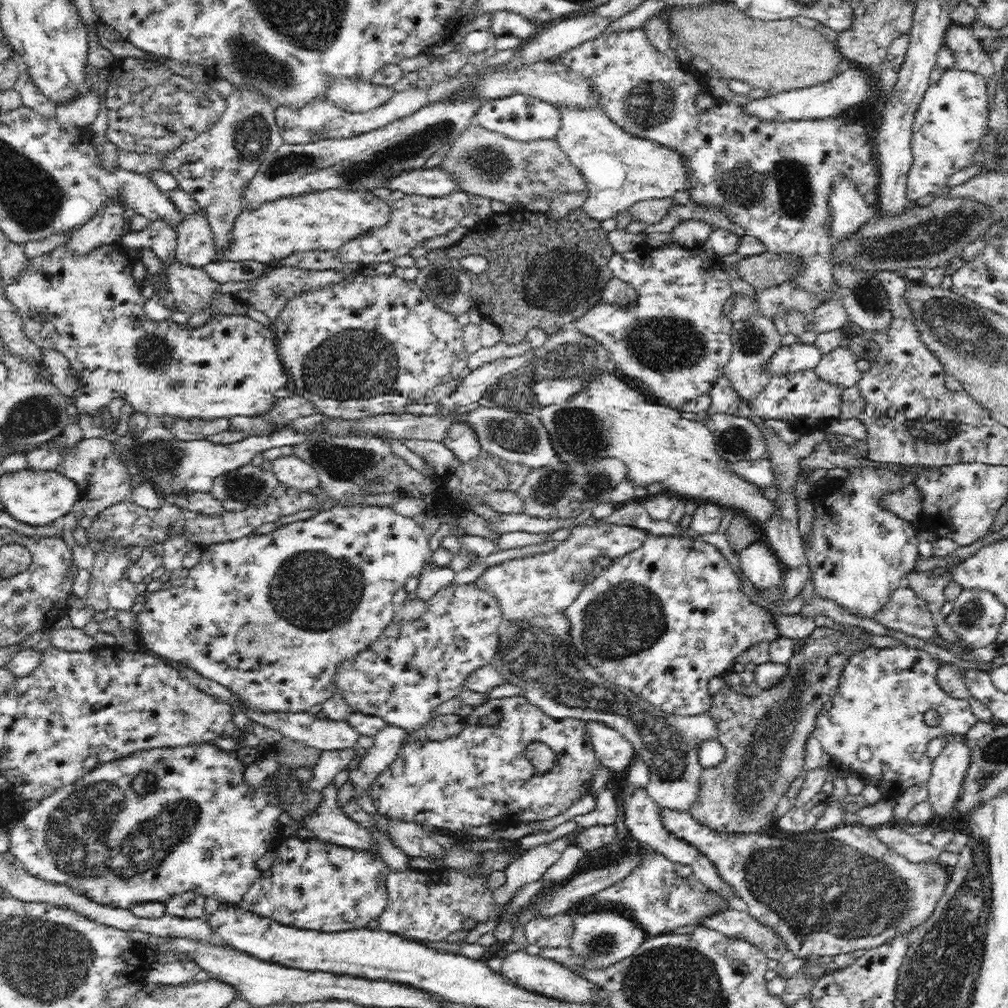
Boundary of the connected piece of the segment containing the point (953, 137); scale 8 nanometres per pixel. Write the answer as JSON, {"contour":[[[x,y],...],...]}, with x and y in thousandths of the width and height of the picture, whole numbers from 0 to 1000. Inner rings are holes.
{"contour":[[[948,66],[946,68],[938,70],[935,75],[933,75],[933,79],[929,81],[929,83],[922,85],[919,93],[915,96],[915,99],[911,102],[911,107],[907,112],[907,123],[905,128],[906,134],[906,162],[901,170],[900,175],[900,196],[903,202],[907,202],[909,198],[919,194],[919,192],[929,192],[934,193],[938,189],[938,182],[940,177],[946,173],[946,171],[950,169],[954,169],[961,165],[961,161],[964,156],[964,149],[968,147],[968,143],[970,143],[970,139],[972,139],[972,135],[974,135],[975,127],[979,125],[979,113],[980,111],[980,85],[978,81],[981,79],[978,75],[974,75],[974,73],[968,73],[968,71],[958,71],[958,69],[950,69]]]}

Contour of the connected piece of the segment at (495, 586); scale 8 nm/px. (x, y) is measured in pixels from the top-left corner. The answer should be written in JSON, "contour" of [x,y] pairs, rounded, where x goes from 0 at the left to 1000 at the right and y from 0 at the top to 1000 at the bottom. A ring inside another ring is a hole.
{"contour":[[[597,520],[570,525],[564,534],[544,550],[532,551],[501,558],[488,564],[476,575],[484,580],[496,594],[501,615],[520,615],[532,608],[544,608],[562,603],[581,580],[580,571],[587,567],[593,554],[598,550],[607,555],[636,544],[645,529],[627,522]]]}

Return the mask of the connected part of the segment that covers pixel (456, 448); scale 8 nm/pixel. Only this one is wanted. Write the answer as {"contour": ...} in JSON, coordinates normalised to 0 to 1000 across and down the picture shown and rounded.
{"contour":[[[456,416],[456,419],[452,419],[446,425],[446,431],[444,431],[440,439],[449,446],[456,456],[464,456],[477,445],[474,428],[472,428],[470,422],[460,416]]]}

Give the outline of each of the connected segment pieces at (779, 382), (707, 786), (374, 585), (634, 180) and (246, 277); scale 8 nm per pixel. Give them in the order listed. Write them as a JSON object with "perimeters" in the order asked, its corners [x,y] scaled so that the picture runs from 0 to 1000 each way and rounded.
{"perimeters":[[[[810,366],[787,367],[769,371],[764,375],[760,387],[754,389],[745,409],[759,416],[772,416],[779,419],[788,429],[796,432],[808,428],[821,427],[821,423],[835,413],[837,387],[833,380],[815,374]]],[[[811,623],[811,625],[799,635],[798,641],[795,643],[795,646],[788,648],[785,655],[782,657],[782,671],[778,673],[774,679],[770,680],[764,685],[758,684],[751,690],[740,690],[735,688],[726,687],[723,682],[716,683],[713,688],[708,689],[708,702],[701,707],[701,710],[706,710],[708,716],[712,723],[712,732],[718,740],[720,740],[720,754],[711,760],[710,763],[700,763],[698,776],[696,776],[696,786],[694,786],[694,794],[690,796],[690,800],[685,804],[685,808],[695,816],[698,816],[710,823],[722,824],[722,825],[753,825],[759,819],[763,819],[769,815],[767,805],[769,804],[773,793],[780,788],[783,778],[786,778],[786,775],[791,771],[798,768],[797,763],[797,746],[798,746],[798,735],[801,733],[801,730],[807,726],[807,718],[809,716],[809,710],[811,704],[814,700],[823,696],[823,692],[830,688],[832,682],[832,667],[834,666],[834,661],[836,657],[840,654],[840,651],[849,644],[855,644],[859,642],[859,638],[853,638],[849,635],[840,635],[840,630],[834,627],[828,627],[825,624],[821,623]]],[[[354,501],[349,504],[334,502],[325,507],[319,507],[307,516],[282,521],[268,530],[250,529],[234,536],[210,540],[200,548],[198,558],[188,565],[188,570],[181,581],[173,582],[171,585],[153,586],[141,598],[139,607],[134,609],[134,626],[140,636],[155,651],[194,662],[199,671],[212,674],[222,681],[232,684],[232,687],[236,688],[240,693],[258,704],[305,706],[310,700],[321,698],[331,690],[330,667],[334,657],[341,652],[352,650],[357,644],[364,642],[387,619],[392,610],[391,587],[402,579],[406,571],[415,571],[419,567],[420,562],[429,557],[425,536],[426,534],[417,524],[416,516],[393,511],[384,503]]],[[[552,100],[548,104],[555,115],[555,124],[551,134],[552,142],[556,150],[560,151],[563,159],[566,159],[580,179],[583,196],[579,205],[587,215],[596,219],[611,216],[619,210],[622,211],[629,202],[635,199],[667,196],[671,189],[679,188],[680,169],[676,166],[675,154],[671,154],[647,140],[623,134],[607,121],[593,105],[579,106],[579,104],[556,102],[556,100]]],[[[239,258],[238,260],[210,260],[204,262],[202,267],[217,281],[236,279],[245,282],[260,274],[267,266],[257,258]]]]}

